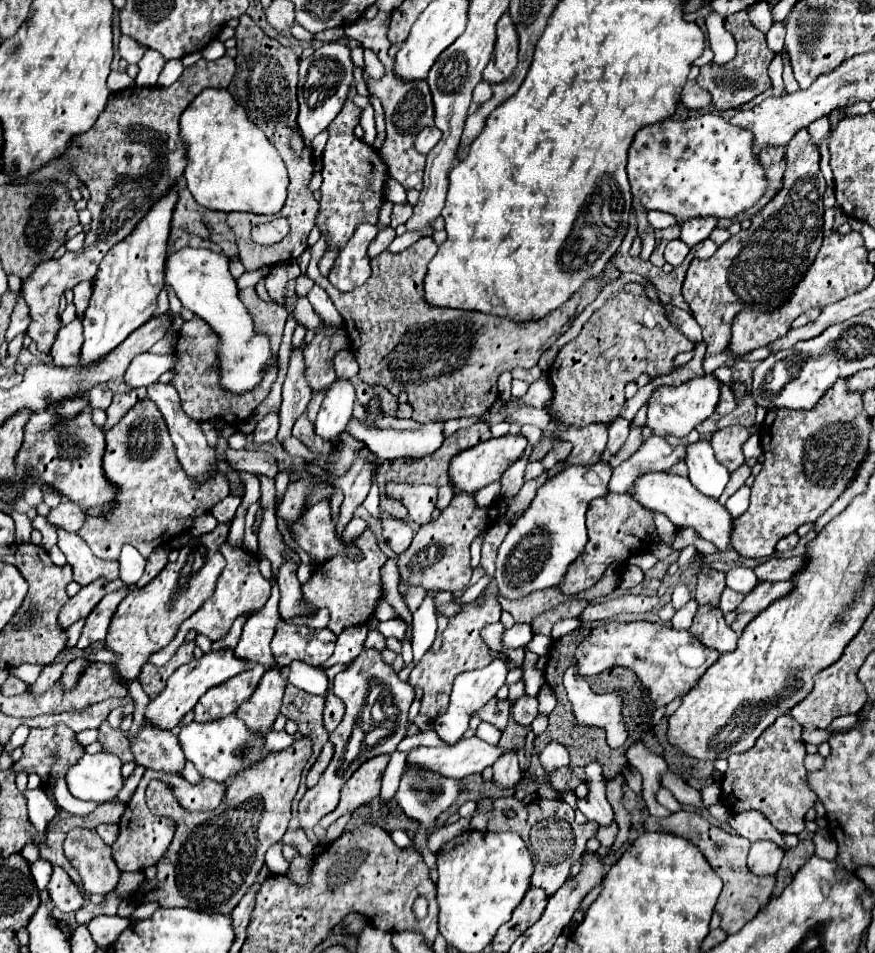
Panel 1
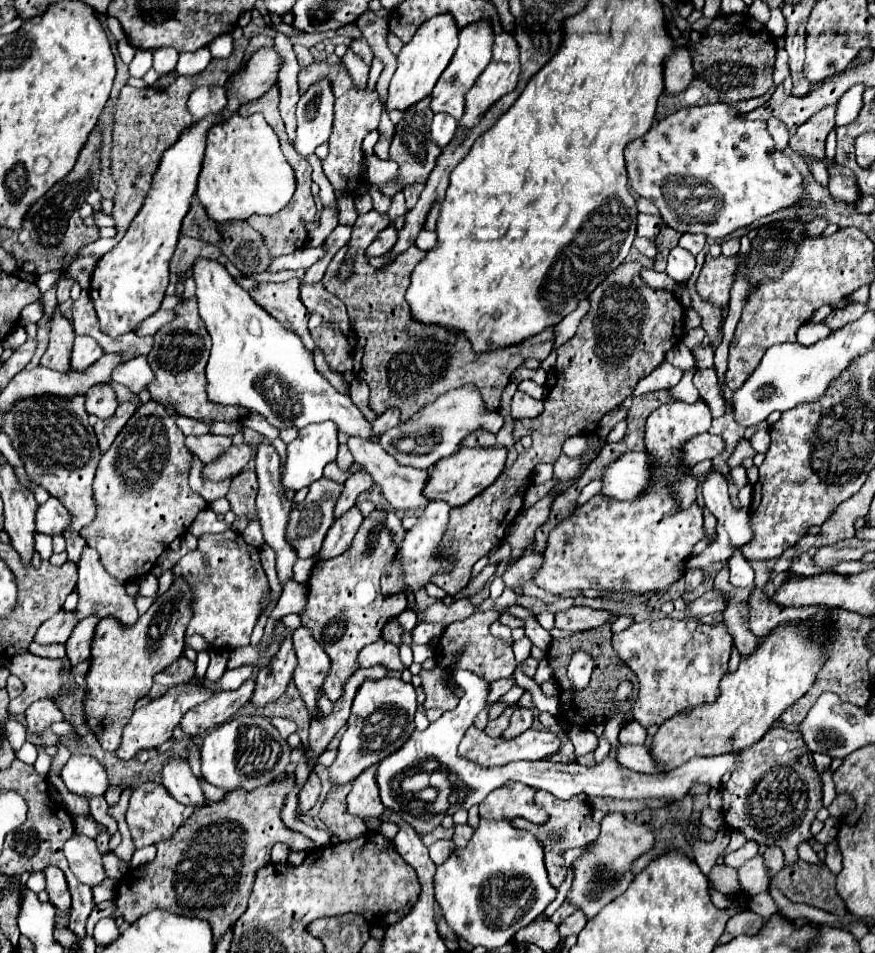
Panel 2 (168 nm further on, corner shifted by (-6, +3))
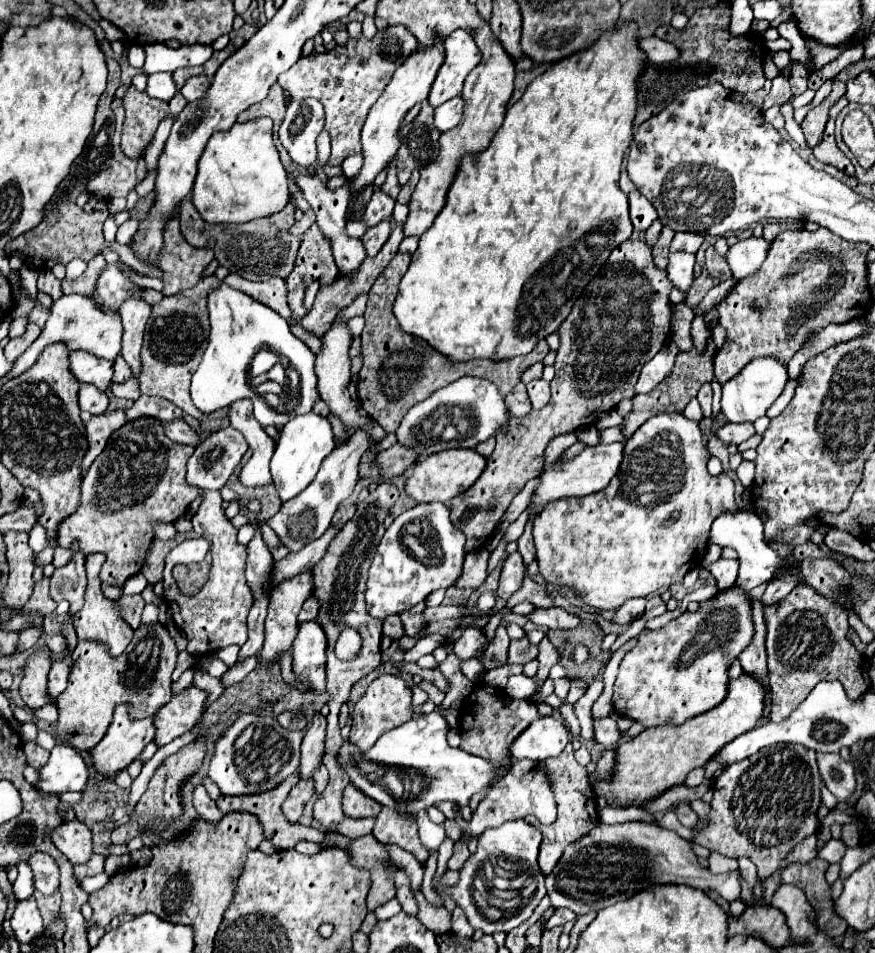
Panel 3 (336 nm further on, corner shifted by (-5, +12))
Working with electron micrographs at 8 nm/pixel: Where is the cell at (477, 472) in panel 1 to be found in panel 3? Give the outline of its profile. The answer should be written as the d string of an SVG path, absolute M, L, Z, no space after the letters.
M463 448L443 450L415 464L415 468L411 468L405 474L407 494L415 502L449 502L461 492L465 492L481 476L485 466L487 466L487 458L481 456L477 450L463 450Z

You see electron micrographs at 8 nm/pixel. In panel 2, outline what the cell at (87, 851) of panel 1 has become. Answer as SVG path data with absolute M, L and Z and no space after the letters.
M74 833L64 845L64 853L70 863L70 871L76 875L78 881L96 887L106 879L102 855L98 853L94 839Z

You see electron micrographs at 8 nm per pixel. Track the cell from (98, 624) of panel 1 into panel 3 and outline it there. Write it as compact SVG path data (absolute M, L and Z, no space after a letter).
M53 660L51 672L49 672L49 684L47 684L47 692L53 700L67 688L69 672L71 672L71 666L67 664L67 660Z

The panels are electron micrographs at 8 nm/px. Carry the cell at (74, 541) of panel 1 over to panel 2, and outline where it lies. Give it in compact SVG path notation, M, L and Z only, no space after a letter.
M84 547L82 559L78 563L78 585L76 585L76 591L78 591L78 597L80 597L78 605L76 605L76 619L78 621L82 621L84 617L90 617L90 615L98 615L100 619L112 615L124 627L132 627L136 623L136 619L138 619L138 611L134 607L134 599L126 593L124 583L116 581L112 575L106 573L106 569L100 563L100 557L98 557L96 549Z

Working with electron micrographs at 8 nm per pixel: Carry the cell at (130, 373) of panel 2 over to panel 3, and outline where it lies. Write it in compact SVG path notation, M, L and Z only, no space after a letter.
M69 294L65 298L59 298L53 302L51 306L51 316L49 320L45 322L45 328L41 332L41 336L31 344L31 348L27 348L15 362L13 362L13 368L11 368L11 374L3 380L9 380L13 376L19 376L23 374L25 370L29 370L33 366L33 362L37 360L37 356L41 354L41 350L47 346L47 344L53 344L53 342L65 342L69 346L69 350L75 350L75 348L83 348L99 358L105 358L109 362L115 362L115 358L119 356L121 352L121 334L123 334L123 326L121 326L121 320L119 320L119 314L115 312L107 312L103 310L101 306L97 306L93 302L93 298L89 296L81 296L81 294Z

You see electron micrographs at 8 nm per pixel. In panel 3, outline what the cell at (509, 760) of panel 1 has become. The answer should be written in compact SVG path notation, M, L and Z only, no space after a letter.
M519 760L519 762L513 764L513 768L501 780L497 780L495 786L491 786L491 790L487 792L487 796L475 808L473 820L463 830L463 834L467 834L469 838L475 838L485 828L501 826L501 824L505 824L509 820L525 818L527 814L533 814L543 824L551 824L555 820L555 816L557 816L557 808L555 808L553 792L551 792L549 784L547 784L547 780L543 776L543 768L539 764L535 764L535 762Z

